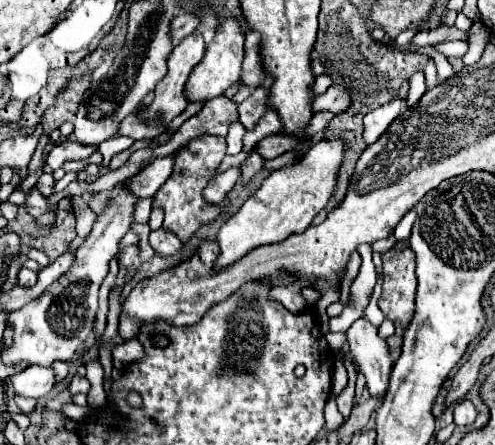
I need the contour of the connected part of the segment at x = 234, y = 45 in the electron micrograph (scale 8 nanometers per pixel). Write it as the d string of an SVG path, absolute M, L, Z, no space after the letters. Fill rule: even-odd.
M226 17L220 23L220 27L216 29L216 35L214 35L212 43L208 45L204 59L192 69L192 75L186 83L188 101L200 101L200 99L208 101L212 97L224 95L226 87L232 87L240 77L242 57L244 57L244 31L234 17Z

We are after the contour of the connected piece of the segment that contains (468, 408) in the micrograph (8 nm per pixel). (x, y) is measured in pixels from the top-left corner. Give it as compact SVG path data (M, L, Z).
M464 399L464 401L460 401L460 403L454 407L454 423L456 423L458 427L474 423L476 415L478 415L478 413L476 413L472 401L466 401L466 399Z

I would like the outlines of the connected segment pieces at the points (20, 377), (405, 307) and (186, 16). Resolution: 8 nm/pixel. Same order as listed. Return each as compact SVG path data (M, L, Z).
M30 365L22 373L16 373L14 377L6 379L6 383L10 383L16 389L16 393L20 393L20 395L34 397L34 399L44 399L52 391L56 381L54 381L52 367Z
M407 248L403 251L390 249L388 253L382 255L382 273L384 273L384 283L382 283L382 295L378 299L378 307L382 309L382 313L394 323L396 333L392 337L388 337L388 345L390 351L400 349L404 331L408 329L408 323L412 321L414 315L414 297L416 297L416 273L415 273L415 254Z
M180 11L174 21L172 21L172 39L180 41L182 37L188 37L190 33L196 31L200 23L200 17L194 15L194 13L186 13L186 11Z

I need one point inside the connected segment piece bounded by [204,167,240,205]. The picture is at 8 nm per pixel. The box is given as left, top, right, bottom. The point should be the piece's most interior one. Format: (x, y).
(216, 191)

